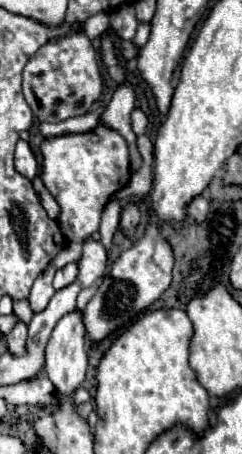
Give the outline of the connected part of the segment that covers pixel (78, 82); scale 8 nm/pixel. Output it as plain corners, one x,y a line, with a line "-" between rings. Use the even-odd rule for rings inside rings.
75,32
75,34
59,38
57,42
47,42
29,58
29,62
23,70
25,100
41,122
63,122
67,118
87,114
89,108
93,106
93,102
101,96
101,90
103,90
103,84
101,84
101,74
99,74
99,66
97,66
97,56
95,56
91,40
85,36
85,32

